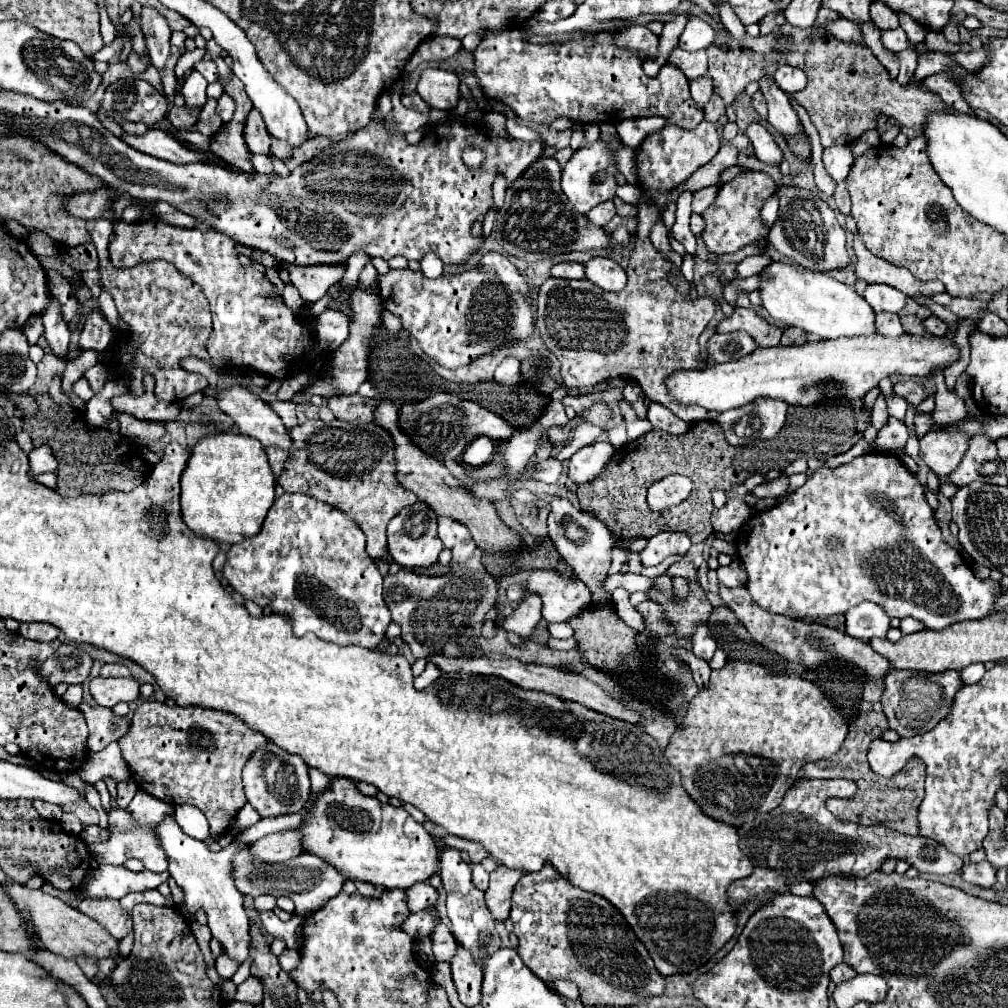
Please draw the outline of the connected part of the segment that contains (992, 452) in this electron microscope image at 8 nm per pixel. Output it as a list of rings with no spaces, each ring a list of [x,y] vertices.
[[[983,435],[973,437],[961,465],[949,477],[945,477],[945,481],[951,481],[955,485],[969,485],[973,481],[1007,485],[1005,461],[997,455],[997,447],[993,441]]]

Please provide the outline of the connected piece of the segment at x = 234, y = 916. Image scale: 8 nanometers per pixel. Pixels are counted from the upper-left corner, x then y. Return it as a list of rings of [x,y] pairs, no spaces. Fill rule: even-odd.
[[[307,807],[299,813],[293,813],[293,815],[279,815],[279,817],[259,819],[253,827],[245,829],[237,839],[233,839],[221,851],[211,851],[203,841],[197,841],[197,839],[185,835],[181,831],[181,827],[177,825],[175,813],[165,815],[165,819],[161,823],[157,823],[155,829],[153,829],[159,843],[161,843],[161,847],[163,847],[163,851],[167,853],[171,877],[185,891],[185,899],[183,899],[181,907],[187,909],[189,913],[195,913],[195,911],[203,909],[209,917],[207,925],[213,933],[213,937],[221,941],[221,947],[231,955],[232,959],[239,961],[239,964],[249,958],[251,933],[249,933],[249,915],[247,915],[247,911],[241,903],[243,899],[241,899],[241,893],[235,887],[235,879],[233,879],[233,857],[239,849],[243,849],[243,845],[247,845],[247,841],[253,843],[259,837],[265,837],[265,835],[275,833],[275,831],[297,829],[305,813],[307,813]]]

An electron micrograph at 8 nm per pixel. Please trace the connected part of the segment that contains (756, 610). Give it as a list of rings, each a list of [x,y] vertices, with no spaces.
[[[721,587],[719,595],[725,601],[725,605],[737,615],[741,625],[749,631],[751,639],[757,641],[767,651],[777,653],[785,661],[799,663],[807,669],[815,669],[817,665],[829,663],[829,661],[841,661],[841,663],[849,663],[849,665],[859,667],[865,673],[865,677],[871,679],[871,681],[879,681],[891,671],[889,661],[885,657],[881,657],[879,653],[875,653],[867,641],[853,639],[847,633],[841,633],[837,629],[831,629],[831,627],[825,627],[825,625],[819,625],[819,623],[799,621],[799,619],[785,617],[785,615],[773,615],[773,613],[761,609],[749,597],[749,591],[745,587],[735,587],[735,589]]]

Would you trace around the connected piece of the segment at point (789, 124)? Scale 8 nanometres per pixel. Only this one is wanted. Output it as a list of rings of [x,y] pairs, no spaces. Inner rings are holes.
[[[765,77],[759,79],[759,89],[763,91],[767,105],[769,105],[767,121],[769,121],[771,129],[781,137],[803,135],[803,123],[801,123],[797,111],[793,109],[793,105],[789,103],[789,97],[785,93],[781,93],[779,87],[771,85]]]

